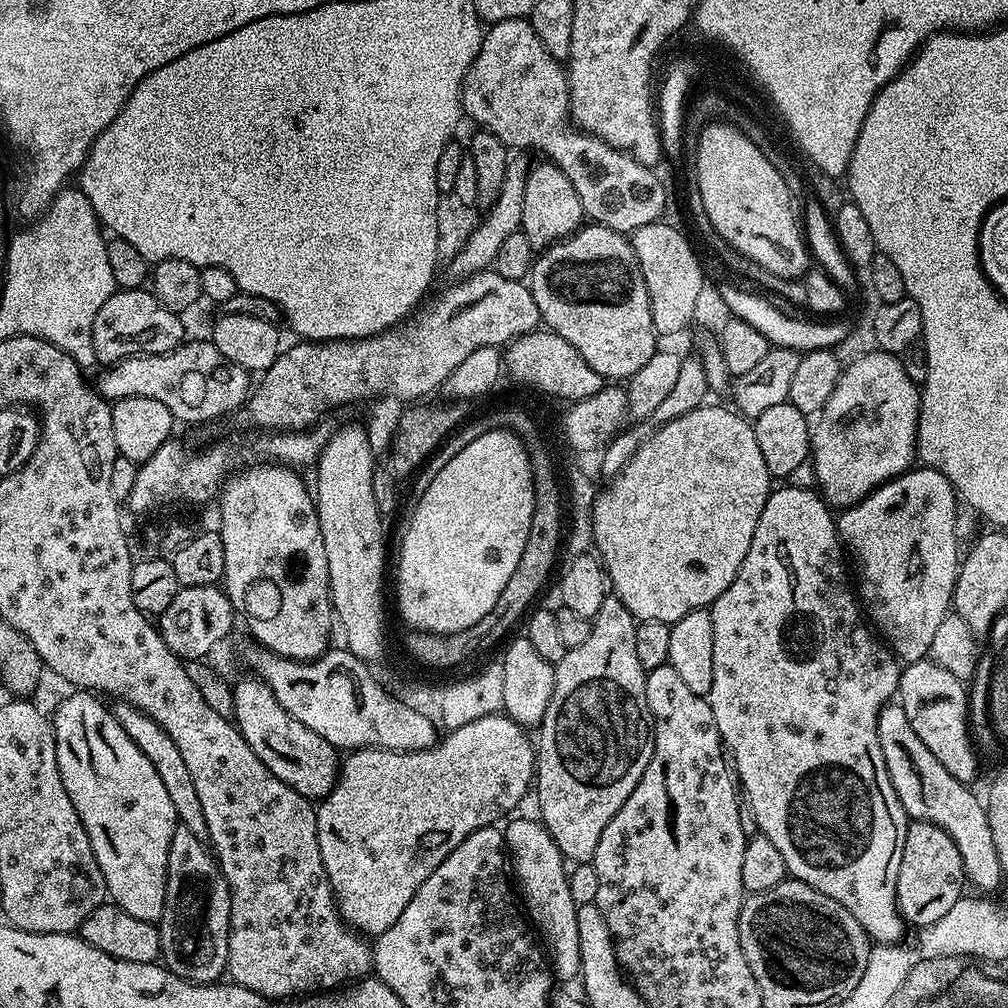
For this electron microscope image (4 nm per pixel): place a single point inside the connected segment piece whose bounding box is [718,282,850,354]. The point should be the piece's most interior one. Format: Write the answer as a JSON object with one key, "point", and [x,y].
{"point":[783,331]}

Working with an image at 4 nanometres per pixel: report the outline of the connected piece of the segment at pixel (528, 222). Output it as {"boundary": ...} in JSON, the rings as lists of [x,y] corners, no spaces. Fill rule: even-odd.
{"boundary":[[[551,162],[543,163],[533,163],[529,167],[528,177],[526,178],[526,190],[522,194],[520,231],[526,234],[526,238],[530,238],[530,246],[533,250],[543,250],[549,248],[551,244],[564,240],[571,232],[579,230],[586,220],[584,211],[582,210],[582,201],[578,199],[578,193],[574,191],[570,178],[566,178],[566,174],[562,174],[562,170],[557,164]]]}

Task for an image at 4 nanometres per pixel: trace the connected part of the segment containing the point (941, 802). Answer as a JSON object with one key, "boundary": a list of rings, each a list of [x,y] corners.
{"boundary":[[[889,702],[880,711],[878,738],[894,794],[898,794],[898,802],[902,802],[905,814],[912,820],[930,822],[954,838],[954,846],[958,846],[958,854],[962,854],[964,875],[971,883],[973,880],[980,888],[998,887],[1002,883],[1000,863],[990,834],[985,801],[981,797],[979,800],[969,785],[958,782],[958,778],[954,778],[954,774],[950,774],[934,754],[930,754],[922,738],[914,734],[914,726],[910,726],[910,718],[906,718],[906,710],[902,710],[899,702]]]}

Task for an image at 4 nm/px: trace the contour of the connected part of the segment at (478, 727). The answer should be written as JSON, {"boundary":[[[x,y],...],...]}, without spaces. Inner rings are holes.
{"boundary":[[[503,714],[495,716],[483,716],[474,722],[468,722],[466,726],[458,726],[447,733],[448,737],[441,739],[424,752],[391,752],[388,748],[357,748],[349,751],[343,757],[340,771],[336,778],[336,785],[330,790],[330,794],[315,805],[316,829],[318,830],[318,850],[322,854],[322,866],[328,875],[328,881],[332,887],[332,897],[336,899],[336,909],[340,917],[349,928],[360,934],[367,934],[375,938],[381,932],[390,930],[398,918],[402,918],[402,910],[410,906],[410,898],[442,866],[447,856],[457,848],[463,840],[476,828],[490,828],[499,825],[520,803],[524,795],[529,795],[534,784],[534,773],[536,770],[536,750],[533,741],[528,741],[529,733],[515,724],[512,719]]]}

